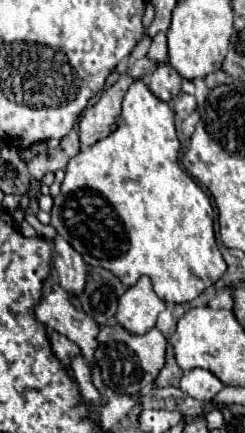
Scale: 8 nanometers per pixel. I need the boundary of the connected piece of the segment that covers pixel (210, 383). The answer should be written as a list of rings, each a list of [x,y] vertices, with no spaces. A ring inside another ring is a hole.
[[[193,368],[183,374],[179,388],[195,400],[211,400],[219,390],[223,390],[223,384],[209,370]]]

